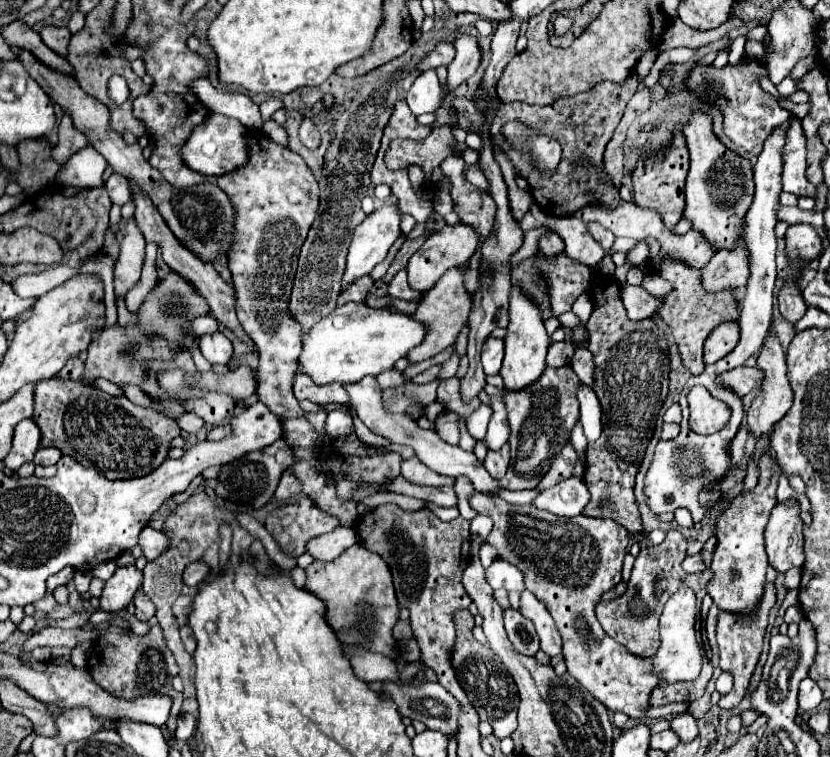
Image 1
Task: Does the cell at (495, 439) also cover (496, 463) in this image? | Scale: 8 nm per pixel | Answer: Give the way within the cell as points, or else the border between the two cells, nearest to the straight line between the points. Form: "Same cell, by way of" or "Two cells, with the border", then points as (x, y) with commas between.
Two cells, with the border (488, 451), (499, 451), (505, 444), (508, 444)

